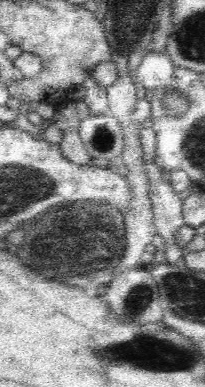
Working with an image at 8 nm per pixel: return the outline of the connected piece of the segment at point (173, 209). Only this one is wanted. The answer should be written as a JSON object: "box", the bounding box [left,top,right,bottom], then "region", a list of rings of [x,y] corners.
{"box":[145,162,183,264],"region":[[[145,162],[149,176],[149,197],[153,207],[154,225],[156,234],[164,238],[166,248],[164,253],[164,263],[175,264],[183,259],[183,248],[176,242],[176,232],[182,226],[182,202],[178,194],[173,191],[171,185],[162,179],[163,172],[155,162]]]}

